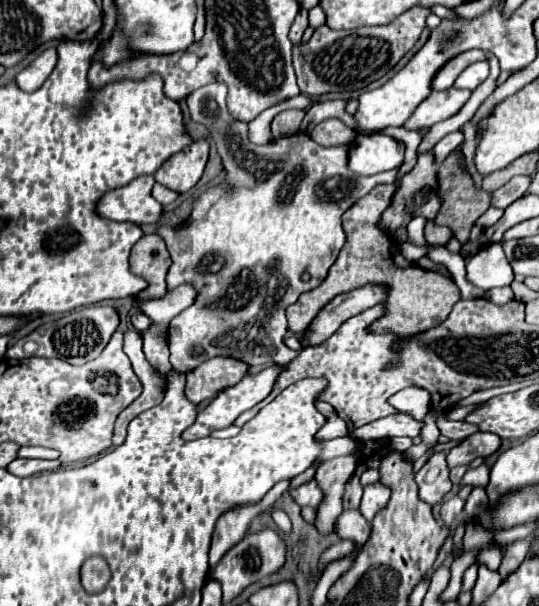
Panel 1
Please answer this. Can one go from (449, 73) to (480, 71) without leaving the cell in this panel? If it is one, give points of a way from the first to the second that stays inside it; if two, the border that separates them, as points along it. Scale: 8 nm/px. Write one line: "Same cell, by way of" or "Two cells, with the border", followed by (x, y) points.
Two cells, with the border (453, 87), (456, 78), (458, 78), (458, 76), (468, 66), (470, 66), (470, 64), (475, 64), (476, 62), (483, 61), (485, 59)

